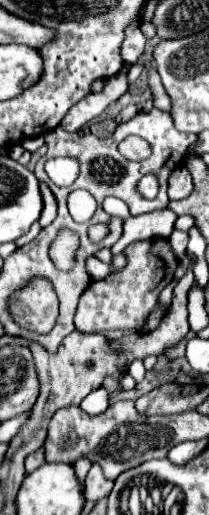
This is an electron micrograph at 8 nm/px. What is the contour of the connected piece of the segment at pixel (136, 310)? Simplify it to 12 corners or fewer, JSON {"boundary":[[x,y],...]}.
{"boundary":[[168,239],[134,242],[124,270],[80,296],[76,328],[138,330],[178,268]]}

